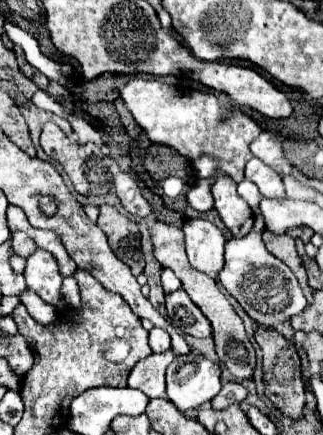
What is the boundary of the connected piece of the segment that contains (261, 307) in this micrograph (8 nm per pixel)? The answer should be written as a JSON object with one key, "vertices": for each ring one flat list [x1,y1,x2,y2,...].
{"vertices":[[242,181,238,185,238,195,250,205,250,209,256,213,252,231,242,239,230,239,225,244,224,269,218,273,220,283,228,289,228,293,240,303,240,307,262,327,268,327,272,331,278,323,284,323,292,315,300,315,304,311,304,293,296,279,296,275,290,271,288,265,284,265,280,259,276,259,270,251,266,251,262,233,264,225,258,215,258,187,252,181]]}

